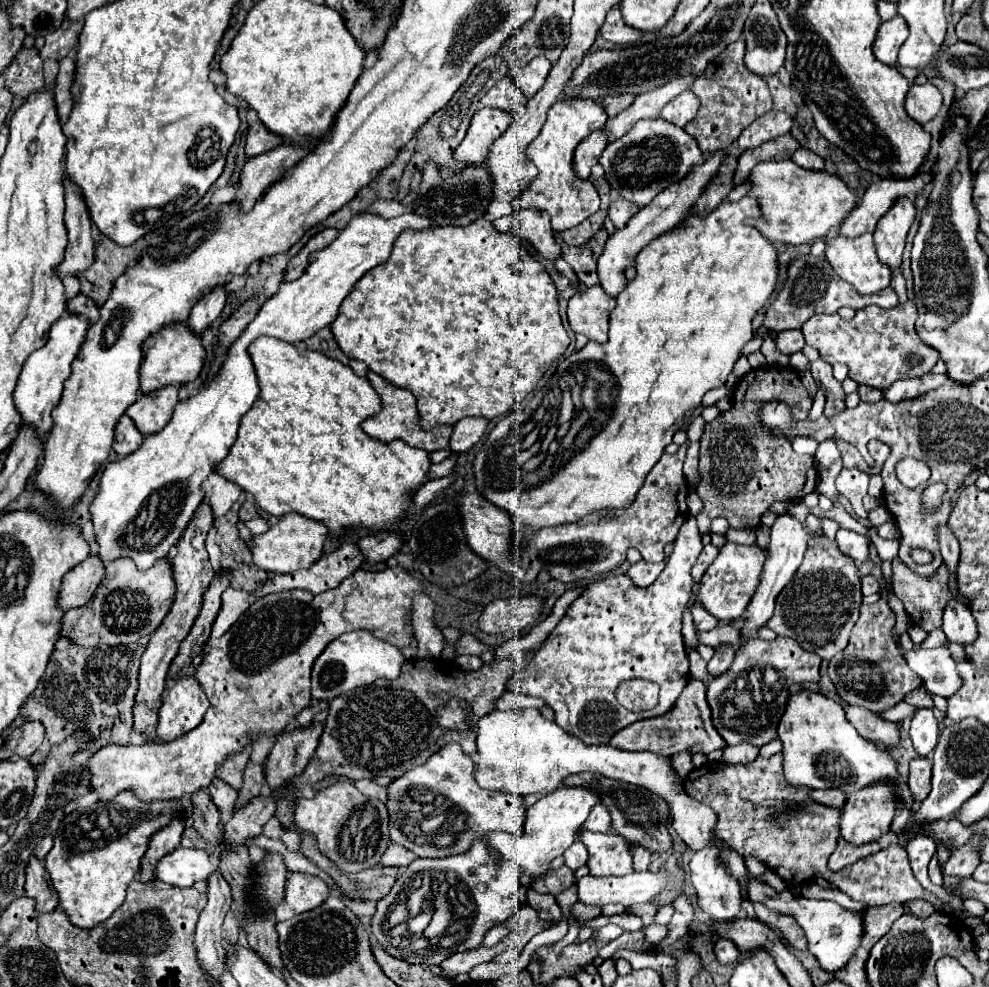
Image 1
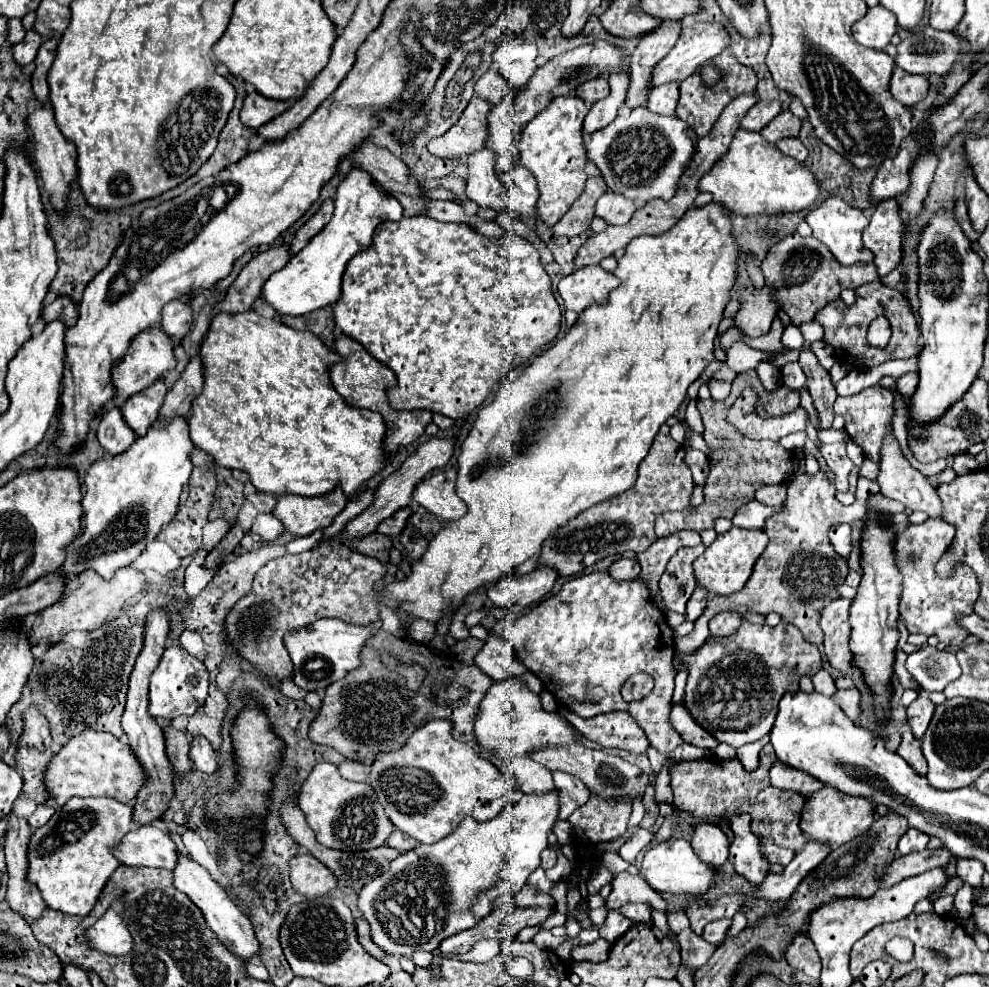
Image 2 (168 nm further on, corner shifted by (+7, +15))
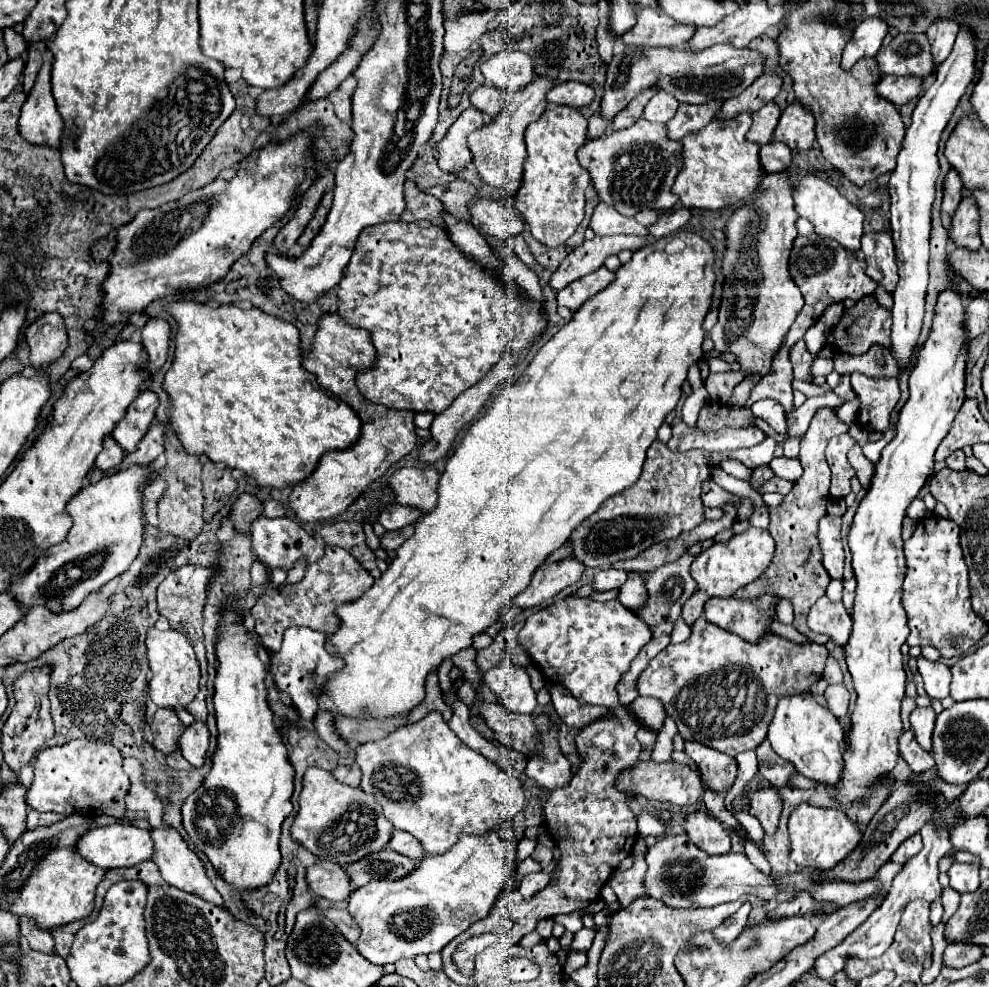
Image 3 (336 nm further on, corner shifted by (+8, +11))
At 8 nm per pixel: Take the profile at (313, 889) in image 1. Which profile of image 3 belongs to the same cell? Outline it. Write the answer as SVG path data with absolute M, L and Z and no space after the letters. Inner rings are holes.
M316 861L306 869L306 883L310 891L328 901L346 899L352 891L352 883L340 865L332 861Z

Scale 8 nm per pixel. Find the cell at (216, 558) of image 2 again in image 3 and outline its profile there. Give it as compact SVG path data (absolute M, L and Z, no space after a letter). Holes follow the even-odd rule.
M240 495L232 507L230 519L238 533L250 533L250 525L262 513L262 501L256 495Z

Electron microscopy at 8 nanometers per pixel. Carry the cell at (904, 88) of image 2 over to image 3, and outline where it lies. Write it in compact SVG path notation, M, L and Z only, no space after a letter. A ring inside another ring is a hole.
M884 75L876 89L884 99L888 99L900 107L920 95L922 79L920 77L888 77L888 75Z

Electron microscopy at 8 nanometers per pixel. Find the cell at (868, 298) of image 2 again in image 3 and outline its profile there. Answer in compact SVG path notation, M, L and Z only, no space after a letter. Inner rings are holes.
M874 295L862 297L854 307L846 309L834 325L834 347L848 355L864 355L872 343L892 349L890 325L890 309L882 307Z

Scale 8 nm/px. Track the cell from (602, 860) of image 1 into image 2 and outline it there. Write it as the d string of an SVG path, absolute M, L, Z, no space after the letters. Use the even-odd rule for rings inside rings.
M625 871L625 873L619 873L617 877L613 877L611 885L613 885L613 891L605 899L607 911L619 909L625 903L651 903L661 913L665 913L665 909L667 909L665 899L657 891L653 891L641 877L633 877Z

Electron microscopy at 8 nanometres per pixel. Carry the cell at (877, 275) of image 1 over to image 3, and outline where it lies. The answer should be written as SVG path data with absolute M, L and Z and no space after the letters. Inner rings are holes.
M804 177L800 187L794 193L794 203L796 203L796 213L800 217L806 217L814 225L814 231L818 235L832 237L834 241L838 241L848 251L858 251L860 249L864 215L846 197L842 197L836 187L832 187L830 183L818 179L818 177Z

